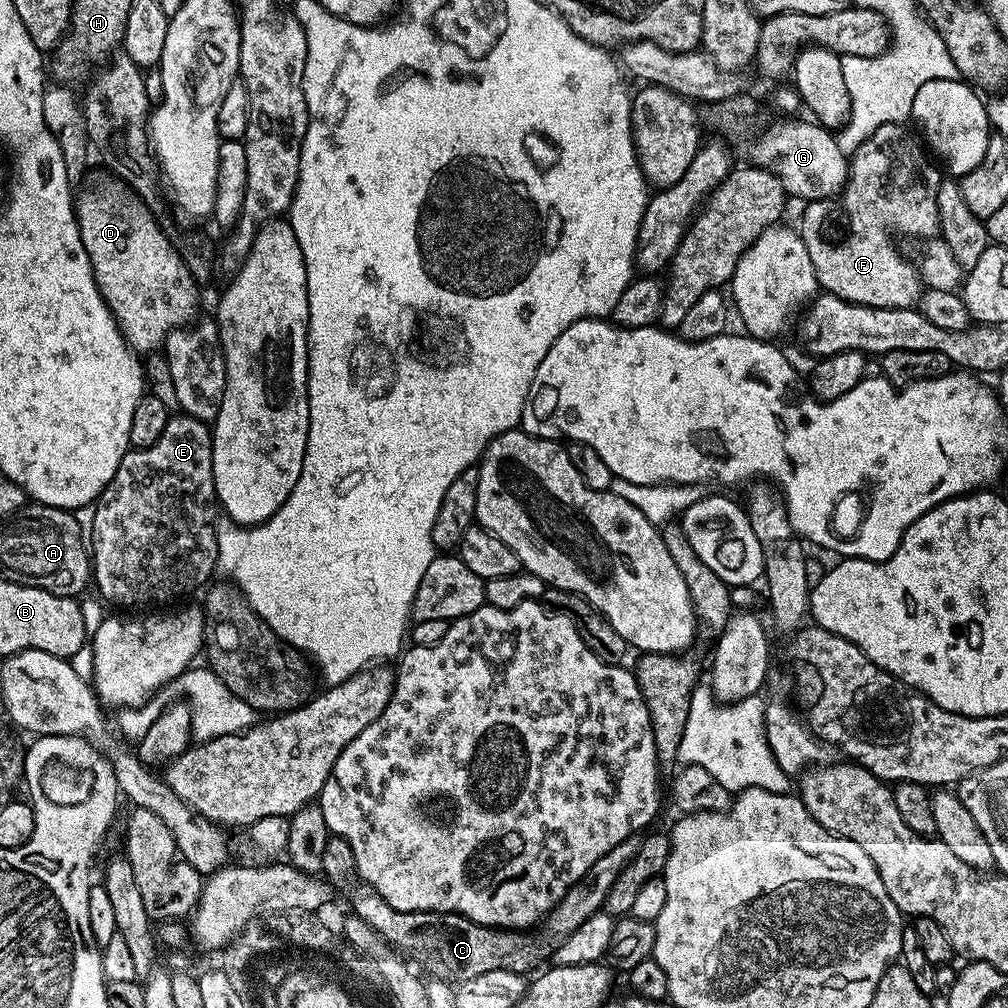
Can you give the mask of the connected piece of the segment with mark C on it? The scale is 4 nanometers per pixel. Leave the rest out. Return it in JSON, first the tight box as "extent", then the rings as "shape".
{"extent":[320,835,641,982],"shape":[[[329,835],[326,851],[322,853],[320,872],[340,888],[356,883],[348,892],[352,899],[351,911],[362,918],[366,926],[376,931],[377,936],[386,944],[407,957],[413,956],[420,963],[428,964],[433,973],[449,981],[459,982],[478,978],[478,974],[486,974],[486,970],[510,970],[528,974],[531,968],[539,969],[558,950],[558,946],[562,946],[562,942],[566,942],[566,938],[570,938],[570,934],[574,934],[574,930],[578,930],[578,926],[590,918],[590,914],[604,908],[610,886],[618,882],[618,874],[622,874],[622,870],[626,870],[628,863],[638,854],[641,843],[639,835],[628,836],[618,846],[614,846],[614,850],[606,850],[606,854],[602,854],[602,858],[598,858],[598,862],[594,862],[594,866],[590,866],[590,870],[586,870],[586,874],[582,874],[574,886],[570,886],[568,893],[552,907],[541,923],[535,925],[534,930],[488,928],[470,918],[459,916],[457,912],[394,910],[394,906],[386,903],[368,884],[357,882],[354,850],[350,850],[350,842],[340,836]]]}

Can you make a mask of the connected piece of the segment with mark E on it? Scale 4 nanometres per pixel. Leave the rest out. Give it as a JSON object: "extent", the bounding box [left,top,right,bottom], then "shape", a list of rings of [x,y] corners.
{"extent":[90,414,218,610],"shape":[[[172,414],[169,415],[168,421],[166,422],[166,430],[162,430],[162,438],[158,438],[158,442],[154,442],[149,446],[149,448],[142,448],[139,450],[130,450],[122,458],[122,462],[118,466],[118,470],[114,474],[114,478],[109,482],[108,487],[104,489],[104,492],[100,496],[99,500],[96,501],[94,505],[94,511],[96,513],[92,516],[92,536],[90,532],[90,548],[91,556],[90,563],[92,566],[92,576],[94,577],[94,588],[101,592],[108,600],[113,600],[116,604],[121,604],[124,608],[132,608],[128,610],[144,610],[147,604],[160,604],[156,606],[164,606],[167,600],[176,600],[179,596],[184,596],[187,592],[192,592],[195,588],[203,589],[205,585],[213,579],[212,571],[215,573],[217,571],[218,565],[216,559],[218,558],[218,542],[216,541],[216,525],[218,523],[218,501],[216,499],[216,491],[214,490],[214,474],[212,473],[212,433],[210,431],[209,425],[203,420],[196,420],[192,416],[186,416],[183,414]]]}

